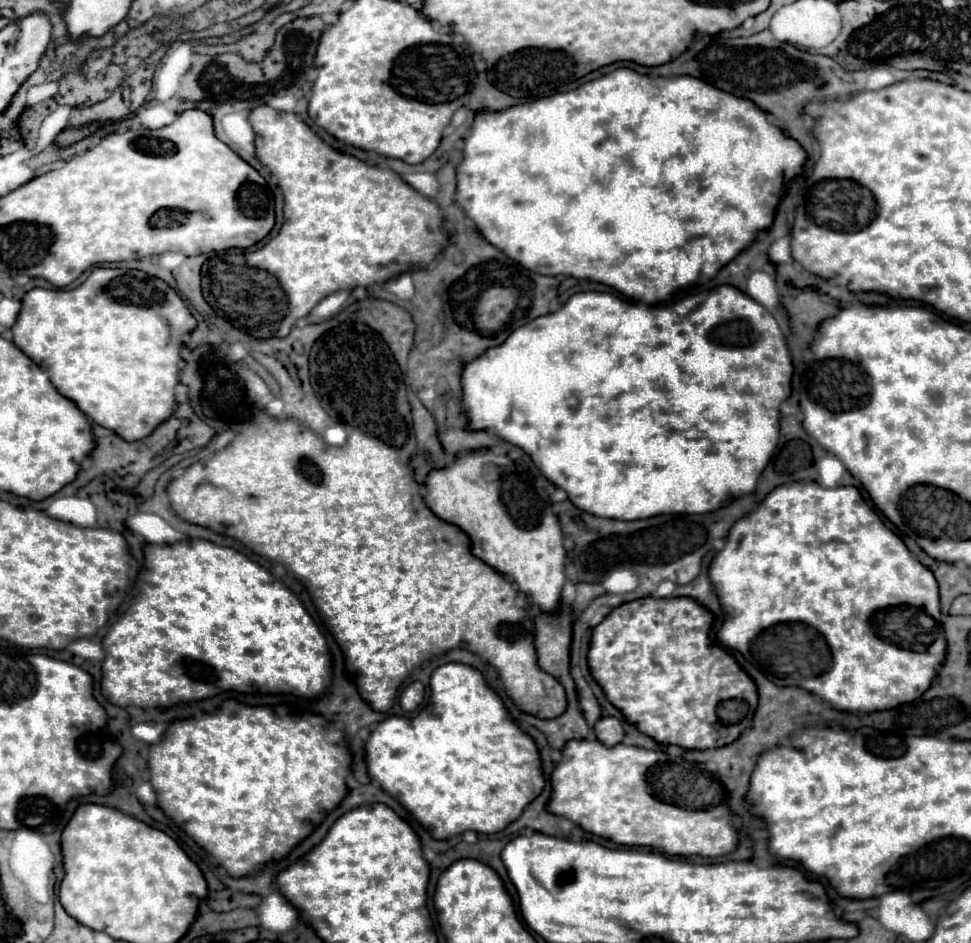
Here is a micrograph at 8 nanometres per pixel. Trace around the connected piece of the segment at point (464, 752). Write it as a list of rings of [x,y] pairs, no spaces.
[[[446,663],[446,665],[438,667],[432,673],[432,679],[430,679],[430,703],[416,717],[406,719],[406,717],[392,715],[392,717],[388,717],[388,719],[378,723],[378,727],[372,731],[370,739],[366,741],[366,763],[368,763],[368,775],[372,779],[376,779],[386,793],[390,793],[394,799],[398,799],[412,813],[412,817],[430,831],[430,835],[434,839],[448,839],[448,837],[454,837],[454,835],[462,835],[464,831],[476,831],[476,833],[486,833],[486,835],[500,833],[502,829],[506,829],[512,821],[516,821],[522,815],[524,807],[536,795],[540,795],[544,785],[546,785],[546,781],[542,777],[542,759],[540,759],[540,751],[536,747],[536,741],[512,721],[504,701],[498,697],[498,693],[494,689],[488,687],[484,675],[478,669],[474,669],[470,665],[464,665],[464,663]]]

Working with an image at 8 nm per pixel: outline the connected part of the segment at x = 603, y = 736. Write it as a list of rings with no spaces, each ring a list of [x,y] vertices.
[[[602,717],[594,725],[594,733],[596,733],[596,739],[600,743],[604,743],[606,747],[614,747],[614,745],[618,745],[624,739],[622,723],[616,717]]]

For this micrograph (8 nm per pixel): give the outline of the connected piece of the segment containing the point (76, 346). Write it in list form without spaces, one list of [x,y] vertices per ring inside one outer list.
[[[98,267],[94,269],[88,279],[76,287],[76,289],[70,289],[70,291],[56,291],[56,289],[32,289],[24,295],[22,299],[22,311],[18,315],[18,321],[16,325],[12,327],[12,333],[14,333],[14,343],[30,357],[32,355],[32,361],[46,371],[46,375],[50,377],[50,381],[54,383],[54,387],[68,399],[72,399],[94,423],[106,427],[106,429],[112,429],[116,435],[120,435],[122,439],[126,441],[138,441],[138,439],[146,439],[154,433],[154,429],[158,425],[162,425],[164,421],[168,421],[174,413],[174,407],[176,407],[176,393],[174,393],[174,385],[178,383],[178,377],[180,377],[180,371],[182,371],[182,341],[180,339],[166,339],[166,335],[188,335],[192,333],[194,329],[198,327],[198,321],[196,317],[190,313],[186,301],[162,279],[158,277],[152,277],[152,275],[146,275],[144,271],[136,271],[136,269],[104,269],[104,267]]]

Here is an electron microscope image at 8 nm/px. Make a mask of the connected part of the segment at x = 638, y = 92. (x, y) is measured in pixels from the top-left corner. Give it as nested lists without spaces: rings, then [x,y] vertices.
[[[622,67],[610,75],[584,83],[574,91],[556,93],[528,105],[516,105],[502,113],[476,113],[472,133],[464,139],[464,161],[456,169],[456,203],[476,223],[484,239],[500,247],[500,251],[530,271],[540,275],[568,275],[604,283],[640,303],[644,301],[646,289],[646,293],[656,295],[650,303],[656,303],[666,299],[672,289],[690,289],[692,283],[700,285],[716,277],[716,273],[726,263],[750,247],[758,233],[770,229],[776,217],[776,209],[786,195],[786,181],[790,183],[804,171],[806,157],[808,155],[804,147],[796,139],[788,137],[778,125],[770,123],[766,111],[762,111],[750,99],[716,89],[714,85],[690,75],[648,77]]]

